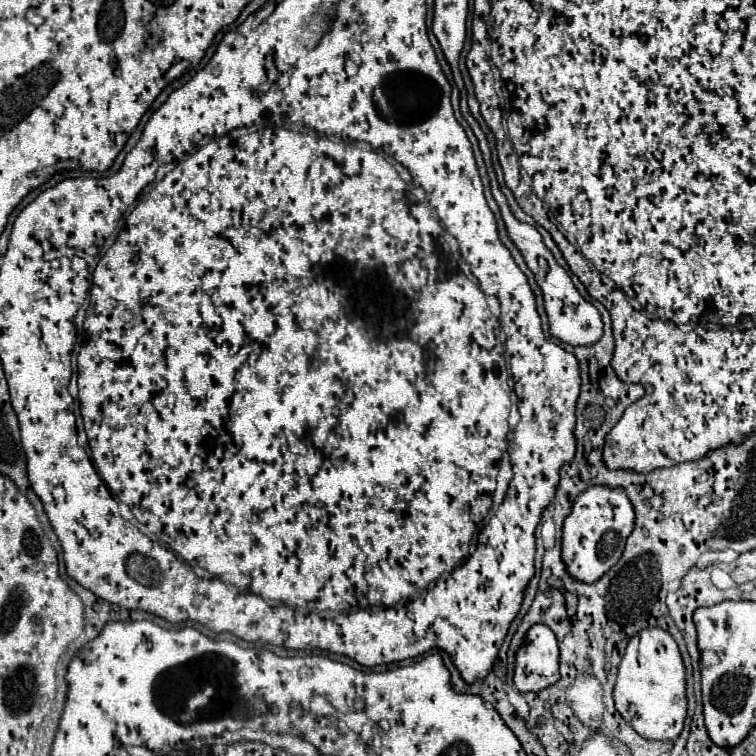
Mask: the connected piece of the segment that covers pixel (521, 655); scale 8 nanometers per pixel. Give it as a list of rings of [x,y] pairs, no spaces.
[[[536,623],[516,651],[514,685],[518,691],[542,691],[560,679],[558,645],[550,627]]]

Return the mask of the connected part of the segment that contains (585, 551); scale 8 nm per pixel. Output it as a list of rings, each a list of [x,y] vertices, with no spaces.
[[[602,485],[588,487],[576,497],[562,527],[562,561],[568,575],[582,583],[596,583],[620,559],[632,527],[634,509],[622,489],[610,489]]]

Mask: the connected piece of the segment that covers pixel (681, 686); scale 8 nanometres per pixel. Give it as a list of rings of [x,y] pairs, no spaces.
[[[650,627],[630,639],[618,665],[614,701],[618,713],[644,739],[674,741],[680,735],[686,719],[686,677],[680,649],[668,631]]]

